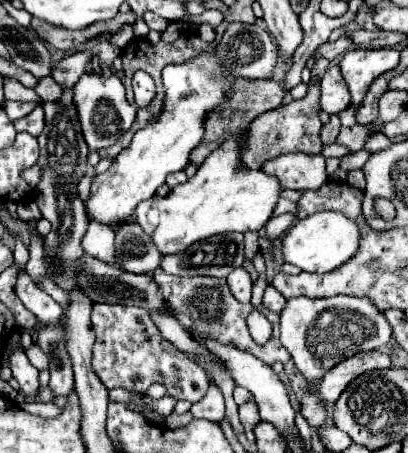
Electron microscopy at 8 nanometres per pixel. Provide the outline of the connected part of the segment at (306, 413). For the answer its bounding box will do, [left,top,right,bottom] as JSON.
[281,296,391,432]

